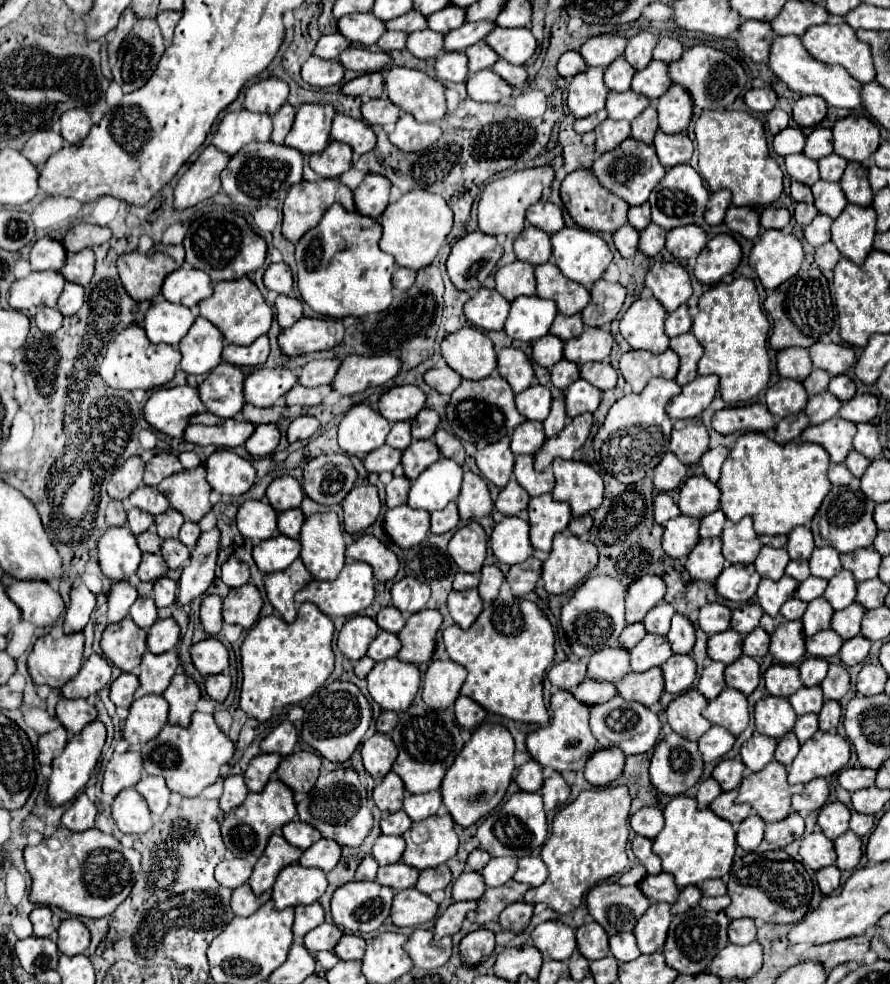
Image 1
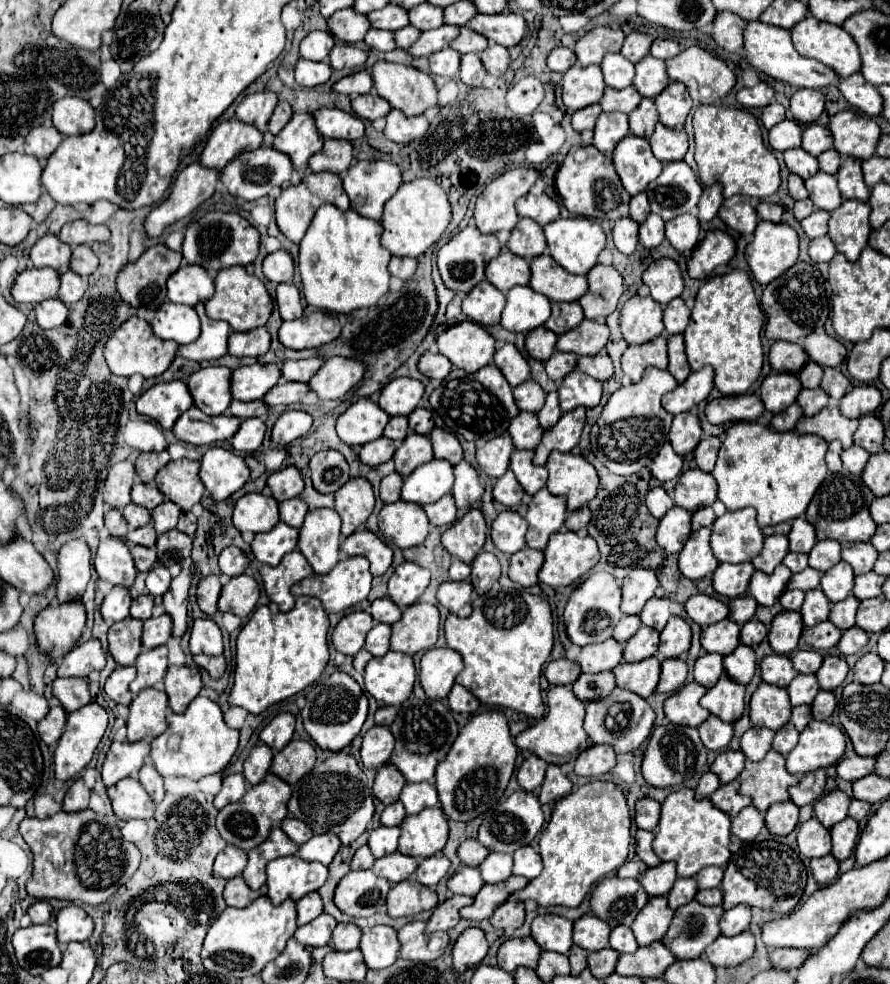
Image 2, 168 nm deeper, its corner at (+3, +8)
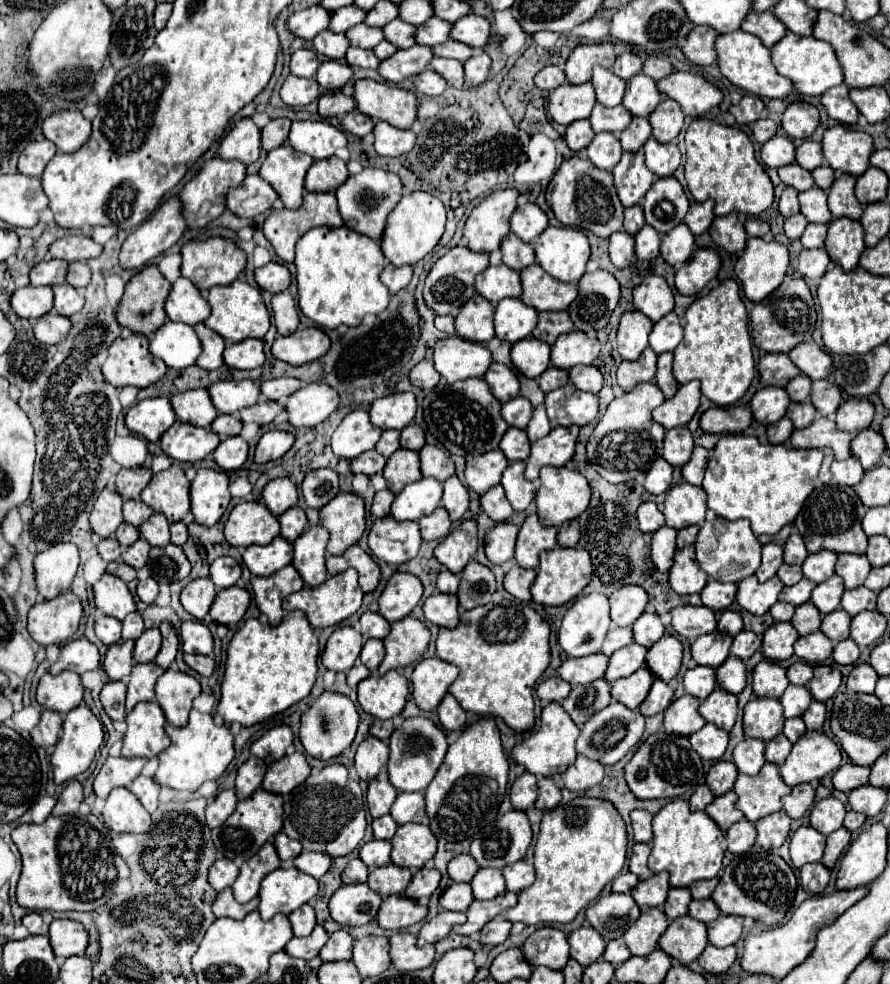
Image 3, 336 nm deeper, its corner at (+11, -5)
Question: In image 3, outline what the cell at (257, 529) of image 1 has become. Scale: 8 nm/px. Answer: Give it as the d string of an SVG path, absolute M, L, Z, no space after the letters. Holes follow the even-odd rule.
M259 502L237 504L225 522L225 540L235 548L269 544L279 534L279 520Z

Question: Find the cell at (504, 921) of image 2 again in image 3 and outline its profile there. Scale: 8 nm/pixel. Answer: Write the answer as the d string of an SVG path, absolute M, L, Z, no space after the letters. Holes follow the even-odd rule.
M497 916L495 920L487 922L487 926L481 930L481 944L489 944L489 946L503 944L509 936L509 930L511 930L511 922Z

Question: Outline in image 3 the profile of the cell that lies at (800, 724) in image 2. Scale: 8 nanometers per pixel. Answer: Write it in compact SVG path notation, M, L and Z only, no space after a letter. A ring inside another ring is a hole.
M793 718L793 720L785 720L785 730L783 734L787 736L789 742L797 742L801 738L801 734L805 734L805 724L803 718Z

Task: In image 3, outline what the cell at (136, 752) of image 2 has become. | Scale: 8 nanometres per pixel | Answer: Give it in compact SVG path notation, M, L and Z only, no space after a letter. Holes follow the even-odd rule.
M107 758L103 768L95 778L95 794L107 798L109 792L117 786L131 786L131 782L141 774L141 768L147 764L147 758Z

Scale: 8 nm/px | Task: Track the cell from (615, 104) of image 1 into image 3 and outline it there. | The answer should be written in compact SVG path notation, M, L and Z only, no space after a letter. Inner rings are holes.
M595 104L591 116L589 116L589 122L593 126L595 132L613 132L613 134L619 134L623 128L629 126L631 122L631 112L619 104L619 106L613 106L613 108L607 108L603 104Z

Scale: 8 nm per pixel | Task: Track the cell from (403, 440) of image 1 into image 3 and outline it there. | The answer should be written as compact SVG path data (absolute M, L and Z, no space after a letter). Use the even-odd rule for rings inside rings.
M385 430L381 434L381 440L377 442L377 452L389 458L399 448L399 432L397 430Z

